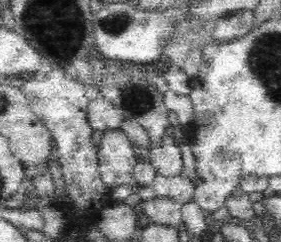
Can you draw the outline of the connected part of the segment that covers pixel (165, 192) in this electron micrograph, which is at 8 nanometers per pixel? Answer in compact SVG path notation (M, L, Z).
M156 174L149 184L139 185L137 193L143 202L164 197L185 205L194 198L194 184L184 174L170 177Z

